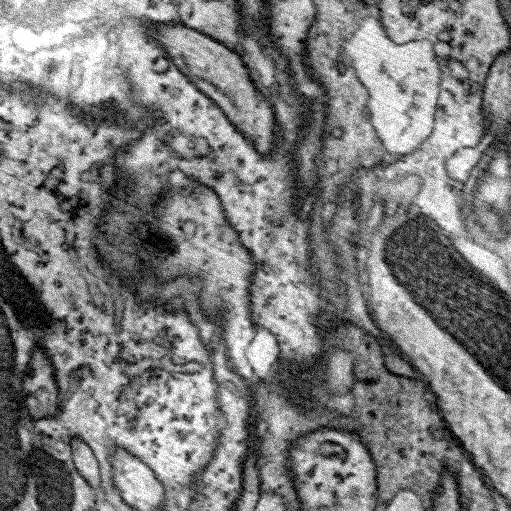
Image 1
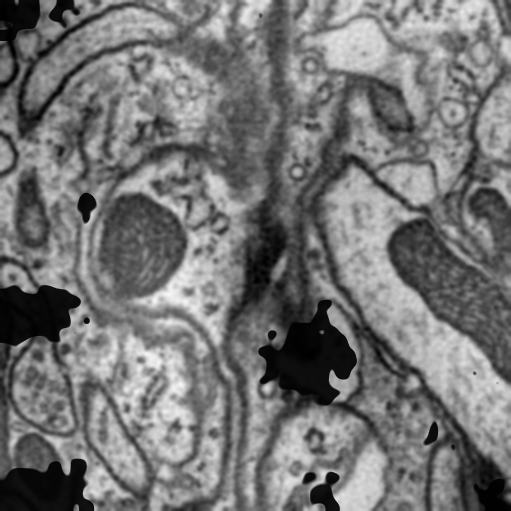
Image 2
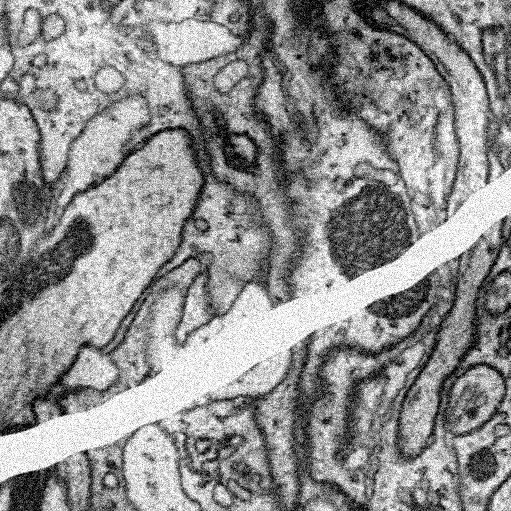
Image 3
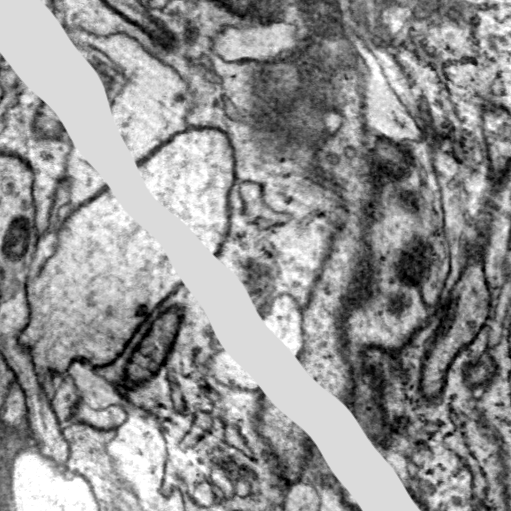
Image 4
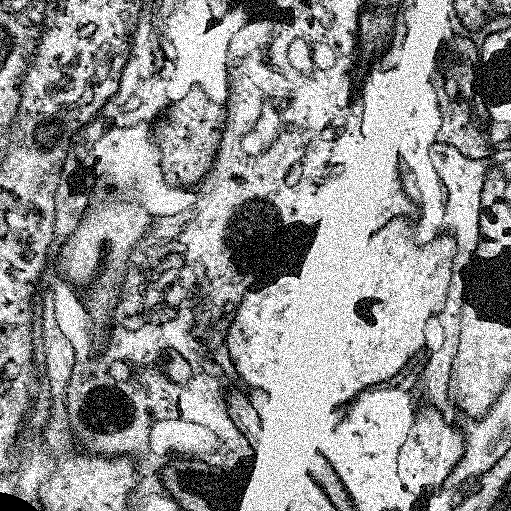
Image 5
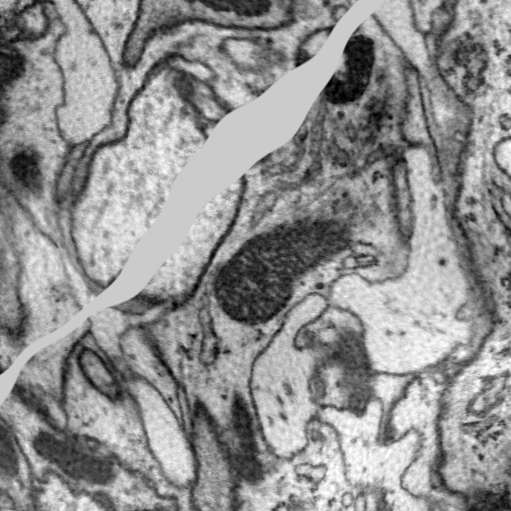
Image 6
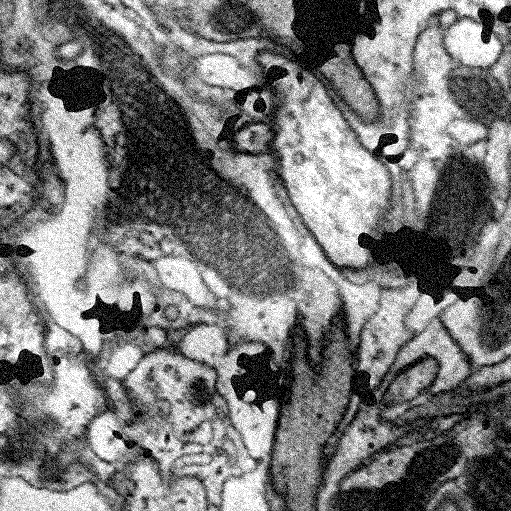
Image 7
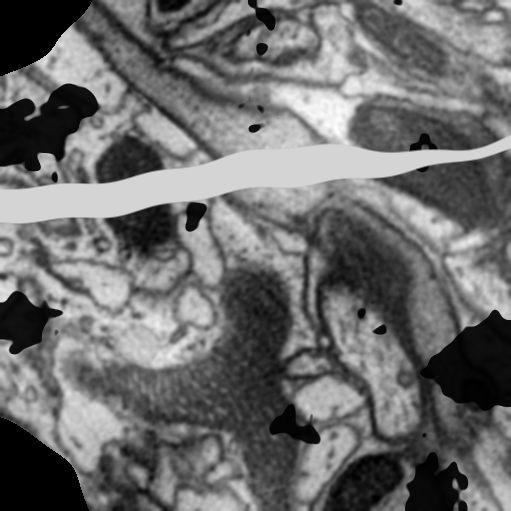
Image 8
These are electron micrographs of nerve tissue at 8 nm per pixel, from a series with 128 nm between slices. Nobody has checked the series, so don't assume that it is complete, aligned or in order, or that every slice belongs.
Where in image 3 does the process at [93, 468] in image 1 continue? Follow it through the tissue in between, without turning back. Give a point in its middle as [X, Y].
[487, 388]

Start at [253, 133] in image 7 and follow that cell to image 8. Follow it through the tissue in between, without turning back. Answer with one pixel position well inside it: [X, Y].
[309, 362]

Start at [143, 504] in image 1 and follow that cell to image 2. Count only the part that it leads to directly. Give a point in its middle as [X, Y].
[107, 436]

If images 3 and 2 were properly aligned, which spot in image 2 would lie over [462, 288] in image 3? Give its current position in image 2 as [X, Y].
[56, 273]

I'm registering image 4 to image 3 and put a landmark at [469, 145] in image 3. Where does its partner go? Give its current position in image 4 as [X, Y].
[495, 148]

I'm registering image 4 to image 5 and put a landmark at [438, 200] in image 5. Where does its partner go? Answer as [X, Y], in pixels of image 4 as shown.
[85, 374]

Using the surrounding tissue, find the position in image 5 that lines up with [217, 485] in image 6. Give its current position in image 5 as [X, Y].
[357, 72]

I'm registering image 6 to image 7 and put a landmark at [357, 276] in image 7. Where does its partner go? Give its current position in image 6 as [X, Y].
[164, 288]

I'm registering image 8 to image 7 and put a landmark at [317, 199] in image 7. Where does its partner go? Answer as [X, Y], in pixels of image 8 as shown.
[340, 273]

